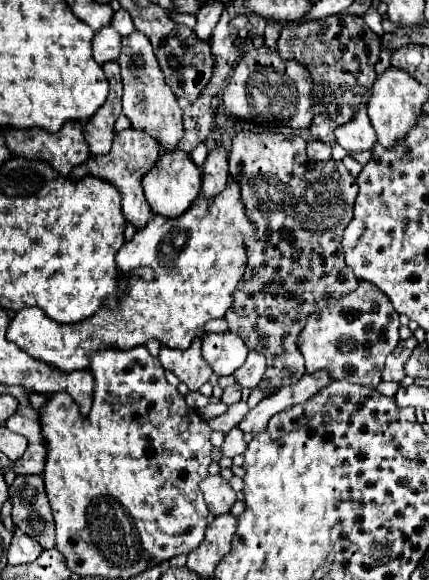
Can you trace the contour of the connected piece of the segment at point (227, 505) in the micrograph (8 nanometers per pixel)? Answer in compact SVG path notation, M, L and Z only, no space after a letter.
M220 474L204 478L200 482L200 490L202 490L204 500L208 504L208 510L214 516L230 512L232 506L234 506L234 502L236 502L236 492L228 484L228 480L224 480Z

